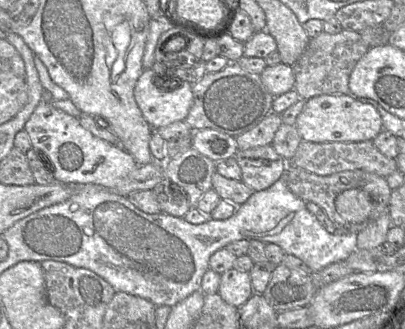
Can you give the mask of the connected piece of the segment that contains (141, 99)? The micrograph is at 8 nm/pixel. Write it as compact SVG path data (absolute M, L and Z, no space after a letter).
M144 69L134 88L134 97L143 117L153 129L185 121L193 104L189 82L169 82Z

